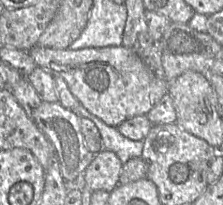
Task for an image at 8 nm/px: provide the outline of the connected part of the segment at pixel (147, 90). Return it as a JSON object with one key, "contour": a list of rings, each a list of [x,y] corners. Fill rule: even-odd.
{"contour":[[[36,45],[28,52],[37,67],[54,78],[61,77],[80,104],[109,126],[146,115],[168,93],[168,82],[156,77],[138,55],[122,45],[78,50]]]}

